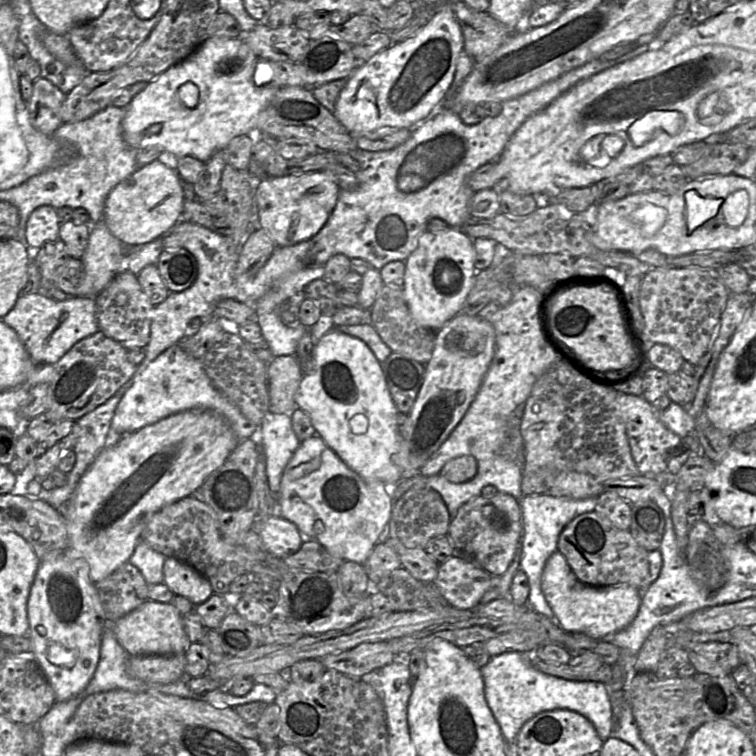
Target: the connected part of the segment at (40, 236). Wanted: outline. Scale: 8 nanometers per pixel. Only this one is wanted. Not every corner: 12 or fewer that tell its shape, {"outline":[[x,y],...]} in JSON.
{"outline":[[42,205],[25,230],[29,245],[40,248],[60,239],[56,209]]}

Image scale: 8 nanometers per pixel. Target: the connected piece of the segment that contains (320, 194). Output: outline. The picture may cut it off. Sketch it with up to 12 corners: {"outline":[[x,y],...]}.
{"outline":[[324,171],[264,179],[260,227],[276,246],[315,236],[336,206]]}

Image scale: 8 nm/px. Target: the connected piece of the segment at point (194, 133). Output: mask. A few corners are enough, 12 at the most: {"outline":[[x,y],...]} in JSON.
{"outline":[[209,36],[133,97],[135,149],[206,163],[278,91],[241,38]]}

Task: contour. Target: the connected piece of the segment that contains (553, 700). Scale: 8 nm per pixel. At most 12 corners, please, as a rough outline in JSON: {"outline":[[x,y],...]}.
{"outline":[[531,654],[491,657],[481,674],[506,741],[543,711],[585,716],[605,741],[606,684],[545,674]]}

